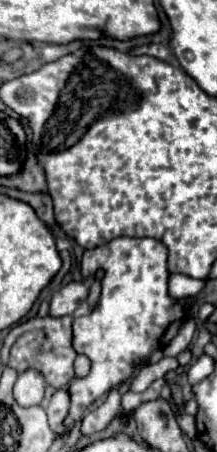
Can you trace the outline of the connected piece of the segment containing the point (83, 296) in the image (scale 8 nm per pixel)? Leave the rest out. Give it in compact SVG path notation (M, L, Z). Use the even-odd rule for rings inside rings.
M69 282L51 298L51 316L67 316L73 314L79 302L87 300L89 286L85 282Z

